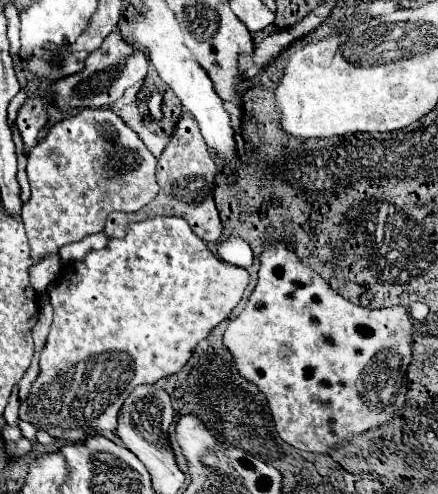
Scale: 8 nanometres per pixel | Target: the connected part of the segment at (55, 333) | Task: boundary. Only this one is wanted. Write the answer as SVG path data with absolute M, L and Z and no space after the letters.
M154 217L154 219L146 219L146 221L132 221L122 239L108 239L104 249L90 251L82 261L66 265L62 269L60 277L52 283L50 303L54 307L54 321L52 321L50 333L46 337L44 349L40 353L38 379L32 383L30 395L20 403L20 419L32 423L36 429L44 429L54 439L62 439L66 443L82 443L90 435L98 435L98 433L116 433L116 417L120 413L124 399L138 385L152 385L166 375L178 373L186 365L186 361L190 359L192 349L210 333L210 329L216 327L220 321L228 319L228 313L242 299L246 285L248 285L248 271L214 257L210 253L210 249L206 247L206 243L198 235L194 235L194 231L188 227L188 223L184 219L180 219L180 217Z

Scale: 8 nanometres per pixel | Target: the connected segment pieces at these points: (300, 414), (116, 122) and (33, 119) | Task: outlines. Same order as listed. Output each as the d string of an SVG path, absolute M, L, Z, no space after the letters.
M276 243L264 247L258 285L244 311L228 323L224 345L232 351L240 375L256 383L266 395L278 435L296 449L328 453L342 443L340 439L388 423L404 405L410 337L412 323L404 307L358 307L334 293L320 275L298 263L296 255L282 243Z
M106 107L78 111L74 117L62 119L50 127L48 135L28 153L26 171L32 185L32 197L22 207L22 221L30 239L34 263L38 263L44 255L58 253L68 243L100 233L112 211L138 211L158 193L158 183L154 177L156 157L146 149L138 133Z
M26 99L18 113L18 129L24 139L24 149L32 149L38 143L38 131L46 123L46 111L40 99Z

